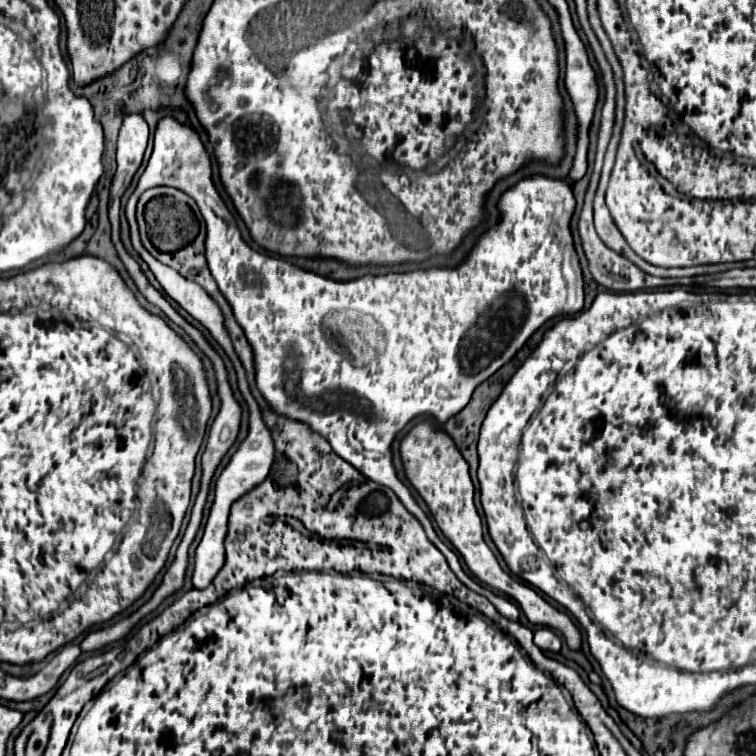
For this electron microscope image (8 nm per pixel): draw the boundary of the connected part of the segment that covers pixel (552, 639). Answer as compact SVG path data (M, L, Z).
M538 628L534 632L534 644L540 650L550 650L550 652L560 652L562 648L562 640L550 628Z

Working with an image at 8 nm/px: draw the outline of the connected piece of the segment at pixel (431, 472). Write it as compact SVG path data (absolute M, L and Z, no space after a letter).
M420 422L402 440L400 454L402 454L402 462L404 462L404 468L406 468L408 480L420 492L420 496L426 500L436 524L442 530L442 534L462 554L462 558L464 558L466 566L470 568L470 572L480 582L484 582L484 584L492 586L494 590L500 590L506 596L510 596L512 600L516 600L518 606L522 608L522 612L526 614L526 618L532 624L544 624L544 626L560 630L566 638L566 644L572 650L578 650L580 648L580 632L572 624L572 620L564 612L560 612L552 604L548 604L534 588L528 588L520 580L514 580L510 574L506 574L500 568L494 552L484 542L482 520L480 520L480 514L474 506L474 484L470 480L470 474L468 474L468 462L456 450L452 438L448 438L448 434L436 430L432 424Z

